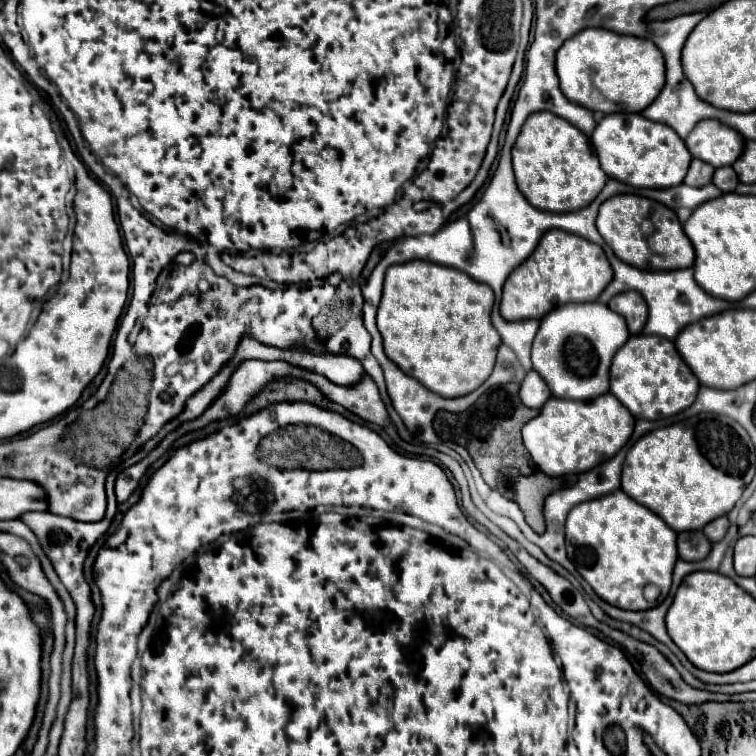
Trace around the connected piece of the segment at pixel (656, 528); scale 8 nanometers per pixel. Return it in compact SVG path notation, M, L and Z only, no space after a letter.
M624 491L576 505L566 519L566 549L578 573L600 599L630 611L646 611L652 607L642 595L646 585L660 587L662 599L668 595L672 571L678 561L676 533L658 515L628 499Z

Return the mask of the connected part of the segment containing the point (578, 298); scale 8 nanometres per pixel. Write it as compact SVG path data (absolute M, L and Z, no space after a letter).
M550 229L536 251L512 271L504 285L500 313L506 321L542 319L548 311L566 303L596 301L604 287L612 281L612 267L600 245L588 243L580 235L562 229Z

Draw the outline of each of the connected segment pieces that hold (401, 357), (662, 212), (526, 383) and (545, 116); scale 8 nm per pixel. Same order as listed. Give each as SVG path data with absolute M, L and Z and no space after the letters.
M408 261L392 265L386 271L384 295L378 305L376 325L384 339L384 353L394 361L406 375L412 375L424 387L442 397L454 399L478 389L492 373L496 361L496 349L500 345L500 335L492 327L490 313L494 305L494 291L470 279L462 271L442 267L428 261Z
M610 197L600 205L596 227L602 239L612 247L614 255L632 267L646 271L672 271L692 267L694 263L692 243L684 235L676 213L668 207L660 207L660 203L652 203L646 197Z
M530 371L524 377L520 387L520 399L526 407L532 407L532 409L542 409L542 405L550 399L550 389L536 371Z
M544 111L530 115L524 123L512 147L512 163L520 193L534 207L550 213L570 213L588 207L608 181L590 139L572 123Z

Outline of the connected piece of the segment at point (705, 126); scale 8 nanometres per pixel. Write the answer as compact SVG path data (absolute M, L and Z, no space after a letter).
M706 119L698 123L686 139L686 147L692 157L710 163L712 167L732 165L744 149L744 139L730 127Z

